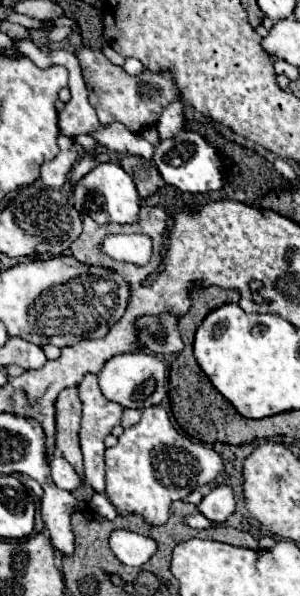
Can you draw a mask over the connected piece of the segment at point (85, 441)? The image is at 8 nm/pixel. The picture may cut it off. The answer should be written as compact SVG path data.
M85 375L85 379L79 383L79 397L83 403L83 419L81 419L81 431L79 431L79 445L83 451L83 473L85 473L85 481L97 491L103 493L105 489L105 465L103 465L103 453L105 453L105 445L103 439L111 433L111 429L115 425L119 425L121 419L121 411L123 407L119 403L111 403L109 399L105 399L105 395L99 389L97 383L97 375Z

